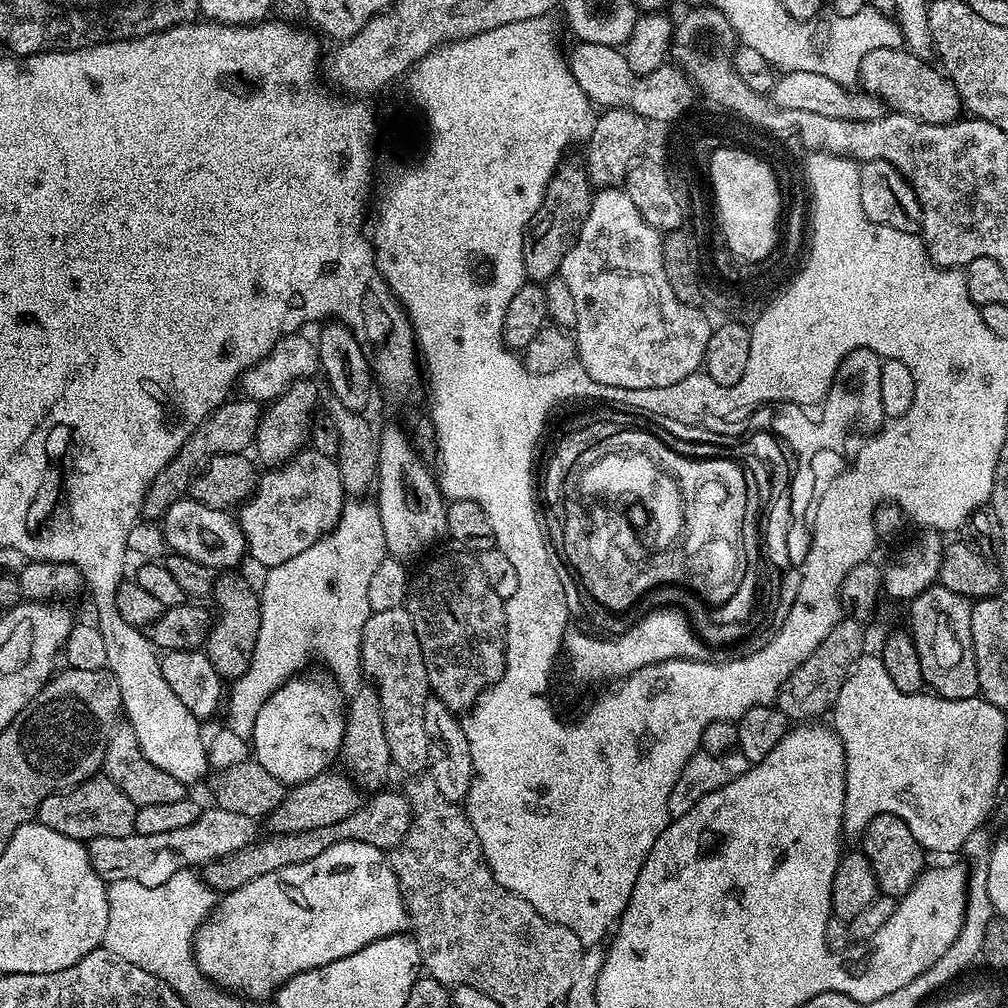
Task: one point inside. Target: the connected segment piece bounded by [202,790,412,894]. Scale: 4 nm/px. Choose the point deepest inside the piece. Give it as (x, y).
(382, 821)

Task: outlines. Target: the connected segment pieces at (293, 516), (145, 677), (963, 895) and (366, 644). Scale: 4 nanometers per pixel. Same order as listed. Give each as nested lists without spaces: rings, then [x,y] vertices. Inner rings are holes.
[[[311,446],[297,452],[288,463],[265,472],[268,473],[259,477],[255,492],[239,505],[238,519],[240,529],[244,531],[247,555],[253,556],[261,564],[261,569],[267,570],[302,554],[302,550],[314,546],[316,540],[335,528],[344,513],[346,493],[335,459]]]
[[[104,602],[98,605],[94,609],[94,615],[96,615],[95,623],[102,634],[103,645],[106,646],[107,671],[111,672],[120,687],[122,712],[123,715],[128,715],[125,716],[126,722],[134,730],[134,734],[138,734],[138,746],[142,746],[142,754],[146,754],[146,758],[150,758],[150,762],[154,762],[158,770],[166,770],[166,774],[174,774],[174,778],[181,780],[185,786],[192,786],[195,780],[203,778],[204,771],[208,768],[208,752],[204,749],[206,736],[204,738],[200,733],[201,721],[194,714],[190,714],[190,710],[186,710],[178,694],[174,694],[174,690],[166,686],[166,678],[162,678],[156,645],[141,629],[122,622],[122,614],[118,614],[116,602]]]
[[[960,864],[931,868],[921,872],[915,886],[899,897],[894,914],[886,918],[882,930],[871,938],[872,953],[860,976],[851,977],[853,989],[868,988],[864,992],[865,1001],[886,998],[886,994],[894,994],[894,990],[914,982],[960,937],[968,910],[968,872]]]
[[[401,606],[399,608],[391,608],[390,610],[382,610],[381,612],[373,612],[372,615],[368,617],[368,625],[364,627],[360,642],[360,666],[367,675],[369,672],[369,674],[377,680],[375,683],[378,685],[378,691],[380,693],[380,709],[382,710],[384,729],[386,730],[386,746],[390,746],[392,764],[395,765],[395,767],[400,767],[404,772],[416,772],[412,774],[423,773],[420,771],[422,771],[423,768],[425,771],[430,764],[430,741],[426,734],[425,719],[423,718],[423,708],[429,700],[430,689],[428,686],[426,666],[423,664],[422,648],[419,646],[418,634],[414,634],[414,622],[412,621],[412,615],[408,612],[407,607]]]

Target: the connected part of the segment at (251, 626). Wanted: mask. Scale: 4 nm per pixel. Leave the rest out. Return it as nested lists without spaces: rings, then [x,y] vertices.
[[[232,570],[215,577],[211,599],[216,600],[220,617],[208,629],[206,651],[214,670],[218,670],[221,681],[239,681],[241,672],[252,660],[252,651],[256,649],[256,639],[260,629],[260,598],[257,589],[251,588],[246,581]]]

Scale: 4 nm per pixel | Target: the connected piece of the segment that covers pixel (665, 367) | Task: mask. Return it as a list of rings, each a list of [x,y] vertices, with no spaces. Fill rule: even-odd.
[[[623,187],[602,188],[593,195],[590,214],[566,258],[562,258],[558,275],[569,286],[577,304],[575,355],[594,382],[626,390],[646,390],[674,386],[674,382],[682,382],[682,378],[701,371],[713,321],[708,321],[697,305],[684,304],[676,297],[662,262],[661,233],[638,214],[638,206],[630,202],[630,194]]]

